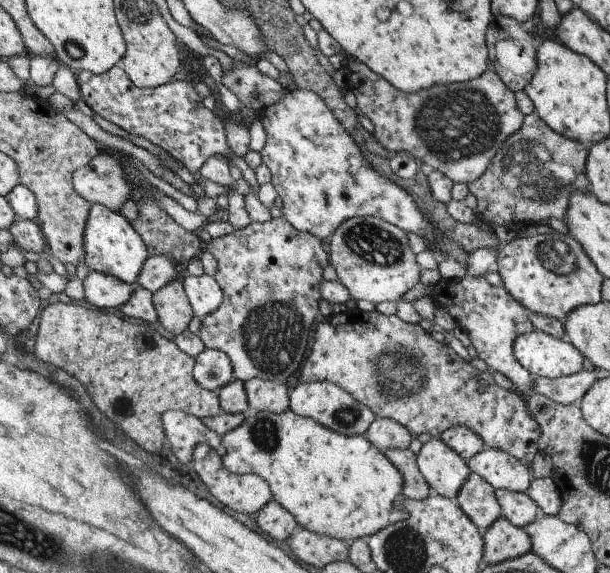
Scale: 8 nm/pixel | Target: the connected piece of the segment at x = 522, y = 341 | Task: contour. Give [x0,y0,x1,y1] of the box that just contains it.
[513,329,589,377]

